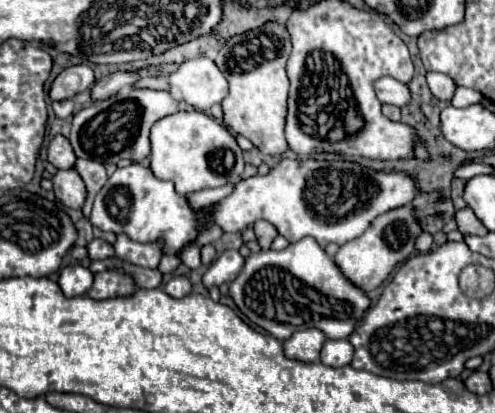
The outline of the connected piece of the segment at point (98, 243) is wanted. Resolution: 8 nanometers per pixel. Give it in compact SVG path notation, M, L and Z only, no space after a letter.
M91 240L87 244L87 252L91 260L103 260L103 258L111 258L113 256L113 246L107 244L105 240Z

